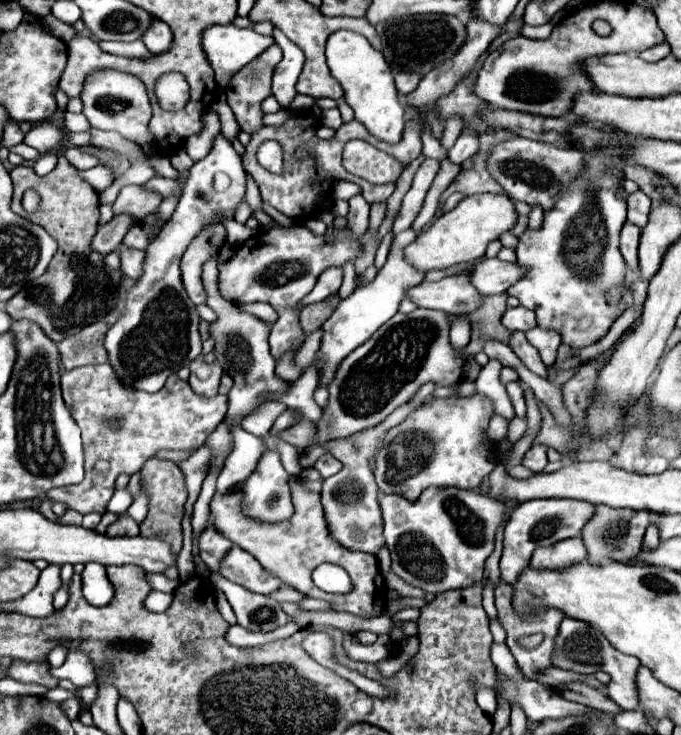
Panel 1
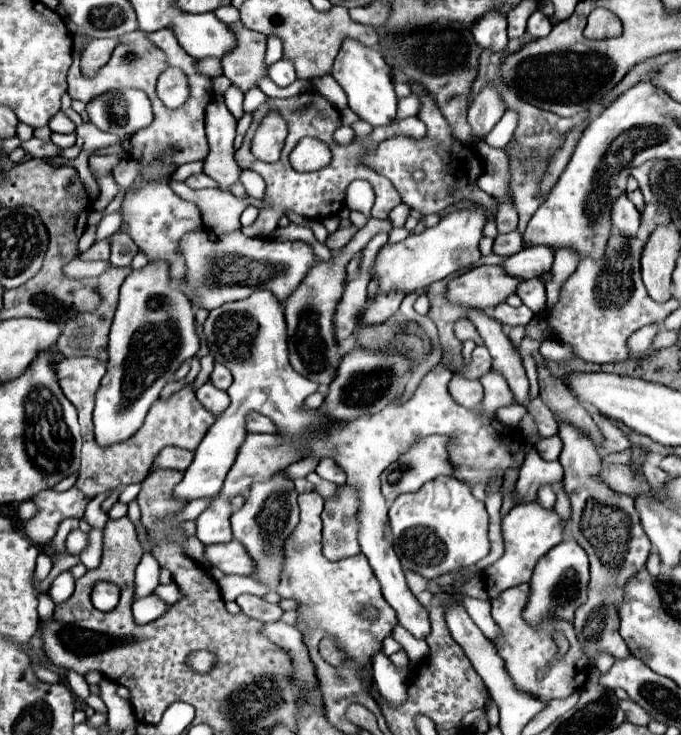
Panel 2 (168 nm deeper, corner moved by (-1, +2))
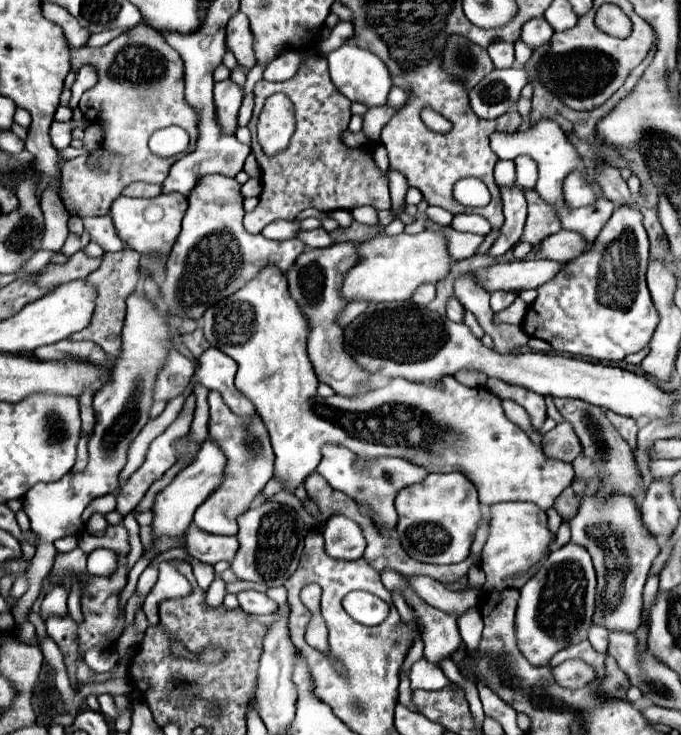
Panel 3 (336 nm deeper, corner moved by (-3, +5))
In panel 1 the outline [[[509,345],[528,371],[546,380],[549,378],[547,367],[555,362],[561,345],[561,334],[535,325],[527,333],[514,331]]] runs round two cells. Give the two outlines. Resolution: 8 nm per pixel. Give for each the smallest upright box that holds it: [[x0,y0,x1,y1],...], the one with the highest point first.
[[525,325,561,367],[509,331,549,379]]

